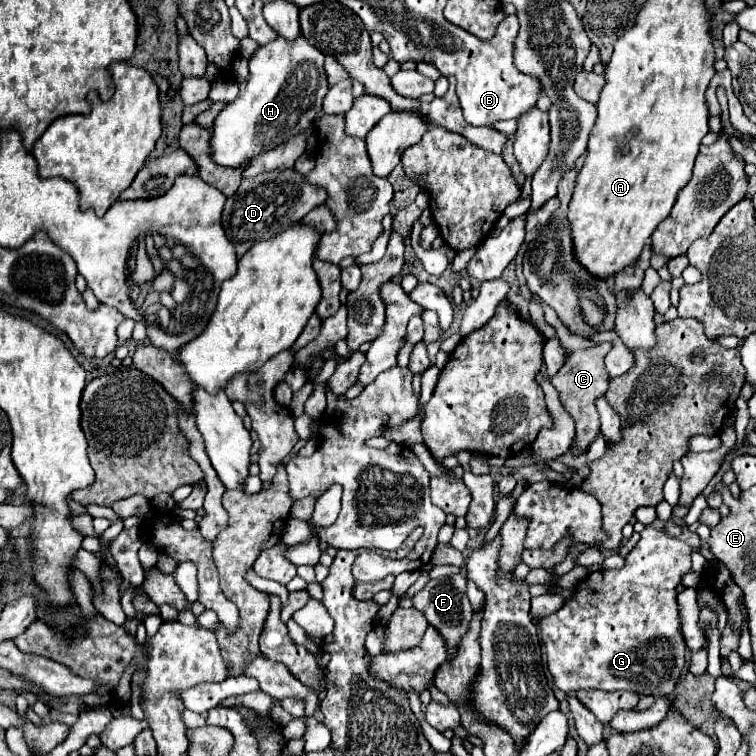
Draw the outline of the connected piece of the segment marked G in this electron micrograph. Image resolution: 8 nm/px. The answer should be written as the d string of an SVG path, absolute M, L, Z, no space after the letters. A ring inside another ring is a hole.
M650 525L640 535L642 539L628 553L622 569L600 569L590 573L576 585L574 595L564 599L564 605L556 613L538 621L546 645L548 669L556 687L568 695L580 689L626 689L638 695L664 697L674 691L686 667L686 639L678 611L678 581L692 569L692 547Z

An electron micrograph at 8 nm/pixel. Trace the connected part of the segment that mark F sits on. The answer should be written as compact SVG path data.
M452 575L452 577L440 577L430 581L422 591L418 591L414 597L414 607L422 611L432 627L440 631L440 635L446 639L448 645L448 657L456 653L456 643L460 635L468 629L468 619L472 619L472 605L466 597L466 577L464 575Z

